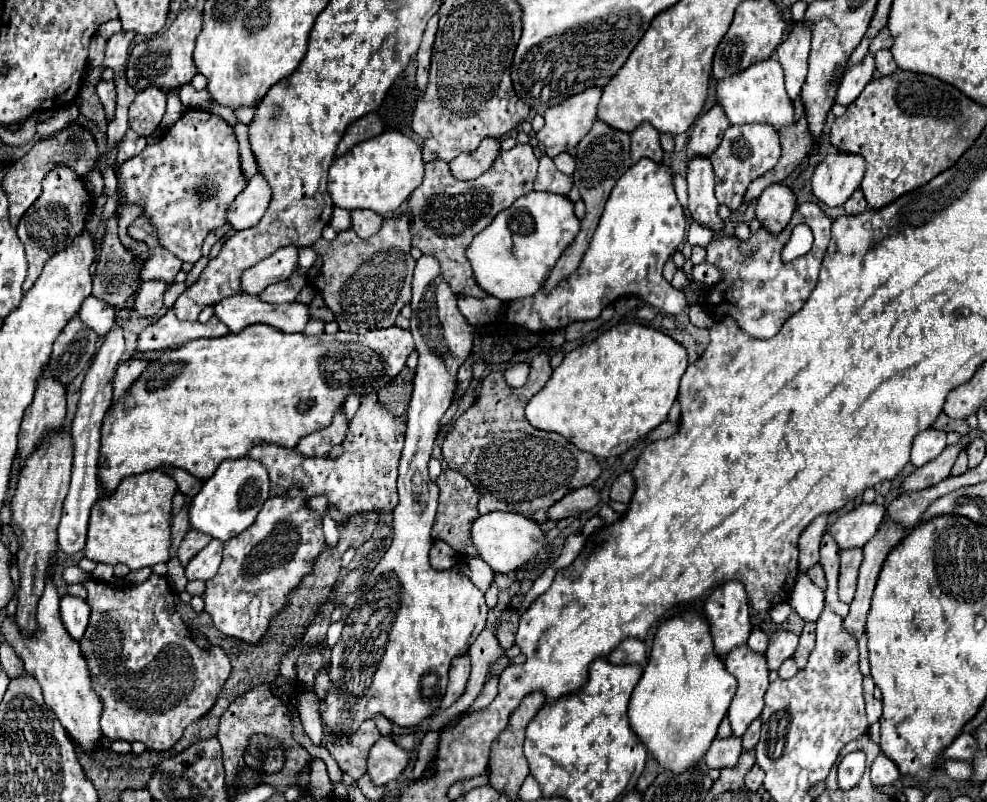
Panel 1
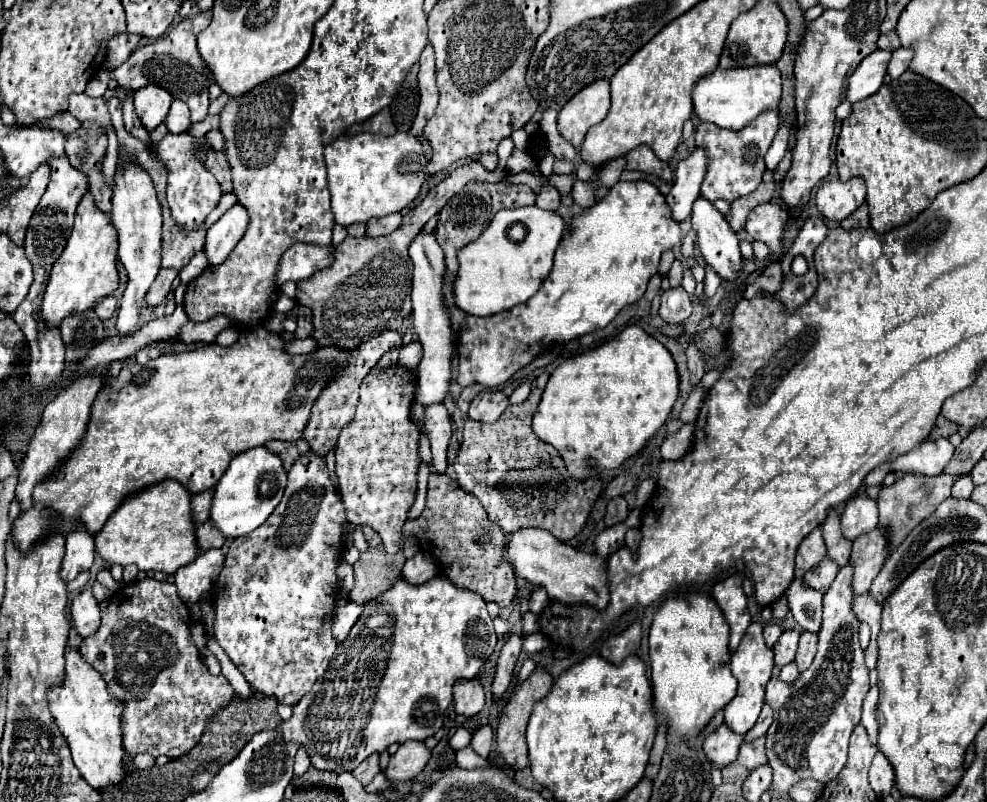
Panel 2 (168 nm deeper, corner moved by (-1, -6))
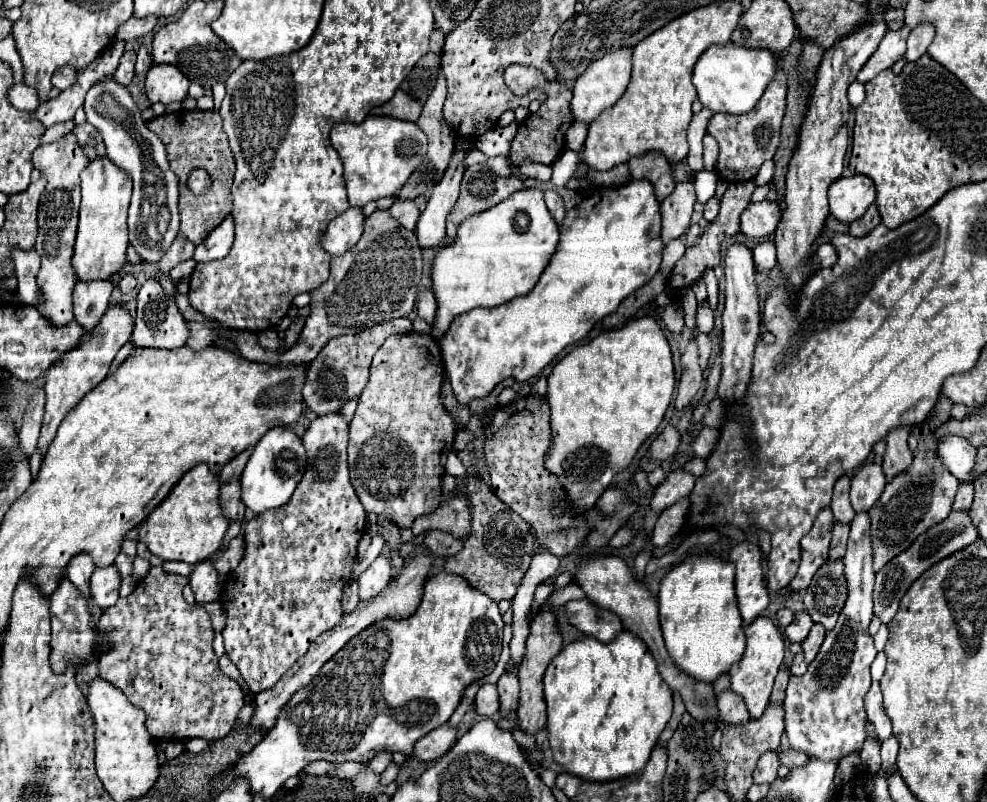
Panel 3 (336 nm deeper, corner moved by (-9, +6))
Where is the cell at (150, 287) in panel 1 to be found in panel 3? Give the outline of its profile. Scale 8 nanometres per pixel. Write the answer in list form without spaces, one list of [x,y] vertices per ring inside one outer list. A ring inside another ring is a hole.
[[[178,235],[178,237],[174,239],[172,247],[170,247],[170,249],[166,251],[166,255],[160,259],[158,267],[160,267],[162,273],[168,273],[176,263],[190,259],[192,253],[194,253],[194,243],[190,243],[186,237]]]

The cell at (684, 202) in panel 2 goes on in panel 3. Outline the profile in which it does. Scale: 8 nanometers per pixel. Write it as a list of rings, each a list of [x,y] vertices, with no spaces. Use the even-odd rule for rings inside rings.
[[[694,181],[678,183],[674,193],[660,203],[664,245],[668,245],[672,239],[678,239],[686,233],[686,229],[690,227],[690,217],[692,217],[694,203],[696,203]]]

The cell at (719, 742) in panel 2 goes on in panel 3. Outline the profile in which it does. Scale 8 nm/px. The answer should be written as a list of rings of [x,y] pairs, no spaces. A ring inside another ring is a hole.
[[[732,689],[718,695],[718,709],[724,725],[742,725],[750,717],[744,699],[738,697],[738,693],[734,693]]]

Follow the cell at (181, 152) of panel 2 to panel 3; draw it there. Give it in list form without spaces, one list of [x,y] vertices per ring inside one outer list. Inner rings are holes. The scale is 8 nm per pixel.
[[[194,169],[194,171],[190,173],[188,185],[192,187],[192,191],[194,191],[196,195],[200,195],[202,191],[206,191],[206,187],[210,187],[210,177],[206,175],[204,169]]]

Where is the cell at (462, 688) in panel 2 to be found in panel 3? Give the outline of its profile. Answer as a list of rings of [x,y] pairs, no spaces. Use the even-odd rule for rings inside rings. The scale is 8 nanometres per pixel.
[[[484,683],[476,695],[476,711],[482,717],[492,717],[498,713],[498,709],[500,709],[500,697],[498,697],[496,685]]]

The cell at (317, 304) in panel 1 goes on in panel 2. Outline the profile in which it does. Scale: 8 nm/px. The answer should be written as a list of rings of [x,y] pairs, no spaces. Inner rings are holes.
[[[300,307],[300,317],[298,317],[298,329],[296,329],[296,339],[310,337],[312,333],[312,313],[308,307]]]

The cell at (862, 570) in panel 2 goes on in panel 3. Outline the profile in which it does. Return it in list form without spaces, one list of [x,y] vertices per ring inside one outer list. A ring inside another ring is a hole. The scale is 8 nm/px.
[[[920,449],[914,453],[912,465],[886,483],[882,497],[870,509],[874,571],[880,571],[890,559],[906,551],[922,531],[928,531],[948,517],[958,485],[958,479],[944,467],[936,451]]]

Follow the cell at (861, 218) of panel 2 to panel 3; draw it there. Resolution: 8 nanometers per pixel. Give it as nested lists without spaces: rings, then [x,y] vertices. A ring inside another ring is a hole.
[[[872,205],[862,219],[858,219],[858,221],[854,221],[854,223],[850,225],[850,235],[852,235],[852,237],[864,237],[864,235],[868,235],[874,227],[878,227],[880,223],[882,223],[882,221],[880,221],[878,209]]]

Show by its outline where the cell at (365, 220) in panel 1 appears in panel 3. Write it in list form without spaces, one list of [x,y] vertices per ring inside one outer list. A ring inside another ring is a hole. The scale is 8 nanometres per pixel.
[[[396,199],[394,205],[390,207],[390,213],[406,229],[410,229],[410,231],[416,229],[416,223],[418,223],[418,217],[420,217],[420,211],[418,211],[416,203],[412,203],[412,201],[398,201]]]

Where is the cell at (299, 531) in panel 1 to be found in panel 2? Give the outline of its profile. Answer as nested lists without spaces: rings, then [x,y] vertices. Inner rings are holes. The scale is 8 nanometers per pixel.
[[[310,453],[302,459],[298,459],[292,469],[288,471],[288,485],[284,489],[284,497],[282,501],[278,503],[278,507],[272,511],[270,519],[266,519],[266,523],[262,523],[262,527],[258,527],[258,531],[252,531],[250,535],[244,535],[242,539],[234,539],[228,547],[228,553],[226,553],[226,563],[224,563],[224,569],[216,581],[216,587],[214,587],[214,635],[220,643],[220,647],[226,651],[226,655],[234,661],[234,665],[242,671],[242,675],[246,677],[246,681],[258,689],[260,693],[264,695],[276,695],[276,699],[280,703],[286,703],[286,705],[294,705],[298,703],[308,691],[310,687],[324,675],[334,651],[336,651],[336,641],[332,637],[332,615],[334,615],[334,599],[338,595],[338,583],[336,583],[336,565],[338,561],[342,559],[342,551],[344,551],[344,541],[342,541],[342,523],[346,521],[346,513],[344,513],[344,505],[340,501],[340,497],[336,495],[332,483],[330,483],[330,477],[328,477],[328,471],[326,471],[326,463],[322,457]]]

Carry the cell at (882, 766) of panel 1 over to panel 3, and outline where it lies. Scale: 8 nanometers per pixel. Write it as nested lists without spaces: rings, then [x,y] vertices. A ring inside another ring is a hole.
[[[890,737],[882,743],[882,767],[892,769],[896,765],[896,755],[898,755],[898,741],[896,737]]]

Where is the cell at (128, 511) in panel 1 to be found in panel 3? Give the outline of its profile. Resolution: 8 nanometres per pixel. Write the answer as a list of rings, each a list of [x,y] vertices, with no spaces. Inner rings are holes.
[[[206,463],[190,469],[172,493],[150,513],[150,517],[138,527],[140,541],[144,541],[152,555],[164,561],[184,561],[196,565],[208,561],[216,549],[222,549],[224,535],[230,527],[230,519],[220,507],[220,479],[214,475]]]

